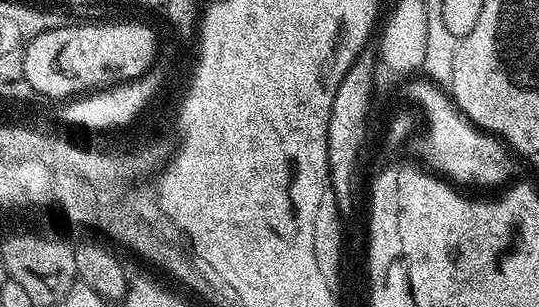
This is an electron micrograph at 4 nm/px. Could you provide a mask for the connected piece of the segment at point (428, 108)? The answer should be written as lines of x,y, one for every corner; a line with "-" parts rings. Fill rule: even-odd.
422,75
403,81
406,81
402,85
403,99
408,104
415,105
426,120
426,126
418,137
422,143
422,149
418,153
426,153
426,161
430,161
430,165
438,165
438,169
454,173
454,177
458,177
458,187
475,185
478,189
498,191
515,180
514,172
518,169
517,163
514,162
516,157
502,138
473,125
458,110
453,97
443,86

